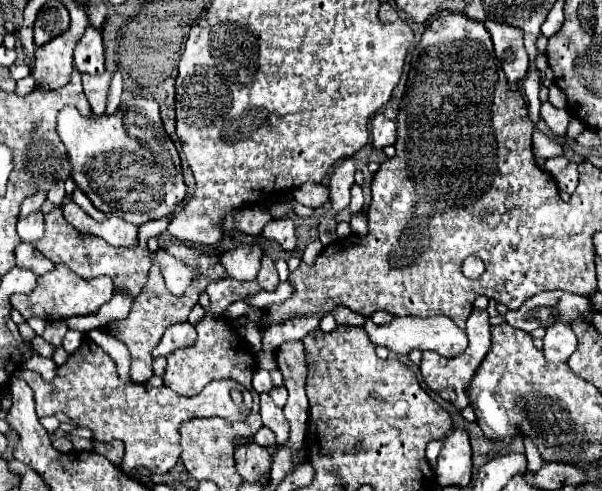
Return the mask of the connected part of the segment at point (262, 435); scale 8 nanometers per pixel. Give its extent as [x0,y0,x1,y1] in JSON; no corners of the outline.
[246,426,276,448]

